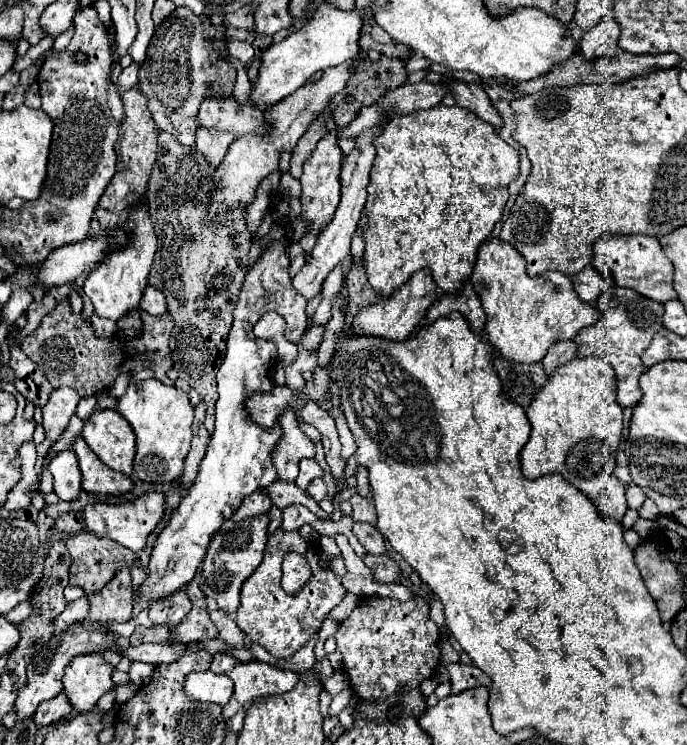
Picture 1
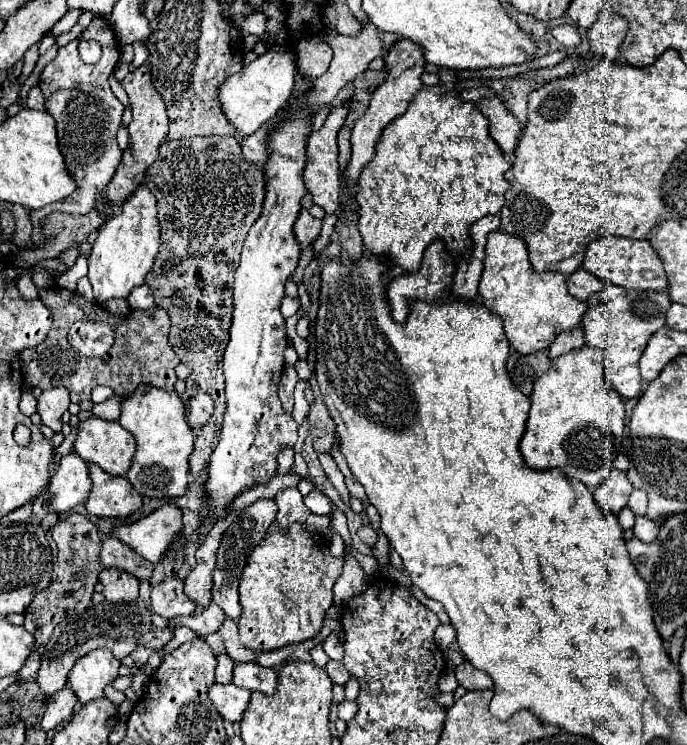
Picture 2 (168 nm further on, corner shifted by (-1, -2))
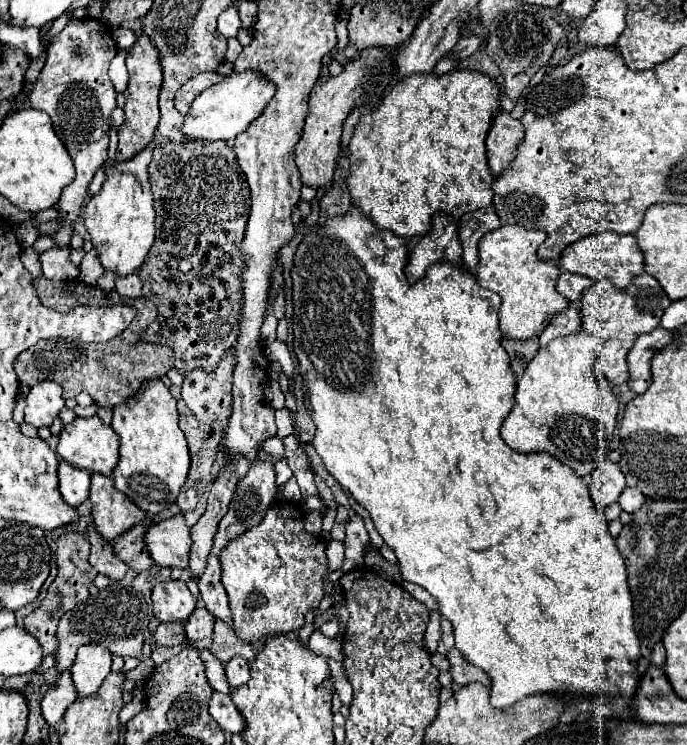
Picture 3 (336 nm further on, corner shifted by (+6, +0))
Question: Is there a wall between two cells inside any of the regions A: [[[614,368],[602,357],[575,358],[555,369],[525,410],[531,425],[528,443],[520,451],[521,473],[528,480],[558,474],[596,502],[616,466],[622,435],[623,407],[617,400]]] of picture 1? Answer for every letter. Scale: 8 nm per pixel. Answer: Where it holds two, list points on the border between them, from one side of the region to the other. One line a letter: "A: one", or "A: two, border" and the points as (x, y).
A: one

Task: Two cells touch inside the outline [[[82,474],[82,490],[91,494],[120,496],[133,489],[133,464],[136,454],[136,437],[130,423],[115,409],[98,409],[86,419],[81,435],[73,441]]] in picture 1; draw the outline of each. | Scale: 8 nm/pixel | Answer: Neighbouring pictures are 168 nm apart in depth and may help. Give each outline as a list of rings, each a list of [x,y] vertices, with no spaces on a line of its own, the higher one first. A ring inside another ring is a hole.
[[[98,409],[86,419],[81,436],[107,468],[134,477],[136,437],[130,423],[115,409]]]
[[[81,435],[74,439],[73,450],[76,452],[82,474],[81,486],[85,492],[120,496],[133,489],[135,484],[134,477],[124,475],[103,465],[98,456],[91,452],[86,440],[83,440]]]

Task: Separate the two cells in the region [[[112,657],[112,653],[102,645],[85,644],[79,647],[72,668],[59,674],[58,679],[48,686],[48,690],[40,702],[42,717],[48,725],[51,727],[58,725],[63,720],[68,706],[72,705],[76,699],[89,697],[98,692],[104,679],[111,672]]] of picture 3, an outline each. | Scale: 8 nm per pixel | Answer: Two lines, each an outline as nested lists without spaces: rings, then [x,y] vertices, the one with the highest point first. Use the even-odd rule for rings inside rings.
[[[97,644],[79,647],[72,668],[71,679],[79,698],[97,693],[104,679],[111,672],[112,653]]]
[[[70,670],[59,674],[58,679],[52,682],[40,702],[41,714],[48,725],[58,725],[66,709],[78,699],[78,693],[73,685]]]

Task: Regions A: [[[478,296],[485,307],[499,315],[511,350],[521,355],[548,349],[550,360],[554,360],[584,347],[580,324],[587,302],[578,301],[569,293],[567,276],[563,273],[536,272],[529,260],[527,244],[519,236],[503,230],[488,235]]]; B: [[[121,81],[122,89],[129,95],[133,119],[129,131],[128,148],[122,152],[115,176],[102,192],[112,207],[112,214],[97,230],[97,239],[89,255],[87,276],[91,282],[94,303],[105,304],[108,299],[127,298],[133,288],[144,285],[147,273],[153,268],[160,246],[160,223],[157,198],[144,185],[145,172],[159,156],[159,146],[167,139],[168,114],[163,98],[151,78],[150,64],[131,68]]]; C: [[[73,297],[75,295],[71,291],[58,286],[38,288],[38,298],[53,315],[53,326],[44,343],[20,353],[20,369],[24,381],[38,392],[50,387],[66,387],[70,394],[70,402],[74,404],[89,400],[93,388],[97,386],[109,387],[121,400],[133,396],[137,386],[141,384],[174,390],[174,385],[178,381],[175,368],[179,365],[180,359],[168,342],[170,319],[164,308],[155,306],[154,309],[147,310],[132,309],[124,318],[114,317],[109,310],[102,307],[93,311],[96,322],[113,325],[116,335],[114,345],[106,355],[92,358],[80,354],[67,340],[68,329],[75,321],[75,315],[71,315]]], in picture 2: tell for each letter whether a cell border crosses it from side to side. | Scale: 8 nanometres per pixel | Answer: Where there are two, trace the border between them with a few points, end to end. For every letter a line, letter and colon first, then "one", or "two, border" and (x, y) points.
A: two, border (579, 327), (576, 326), (568, 331), (561, 332), (550, 343), (548, 348)
B: two, border (143, 183), (141, 182), (120, 204), (119, 209), (112, 214)
C: one

